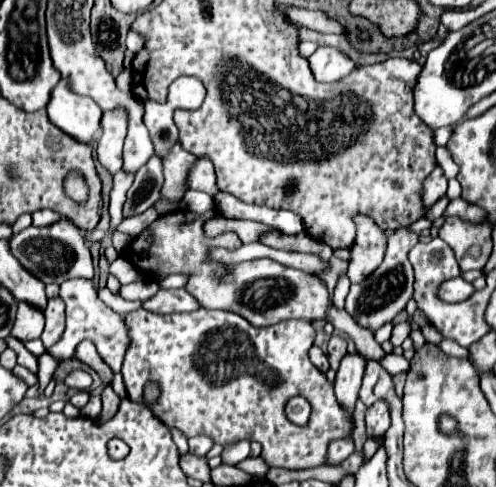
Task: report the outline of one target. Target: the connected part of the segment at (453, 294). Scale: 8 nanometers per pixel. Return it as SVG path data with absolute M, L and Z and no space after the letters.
M462 277L450 279L448 283L442 283L440 287L440 299L448 301L448 303L458 303L458 301L466 301L476 289L472 287L472 283L464 281Z

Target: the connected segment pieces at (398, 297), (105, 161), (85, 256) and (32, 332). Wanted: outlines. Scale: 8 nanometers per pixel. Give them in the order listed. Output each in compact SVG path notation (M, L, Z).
M398 227L394 231L394 235L388 239L388 253L386 253L382 265L372 275L368 275L362 283L356 283L350 287L344 309L354 317L354 321L360 327L376 333L378 327L390 323L412 299L414 271L412 271L412 265L410 265L406 253L410 251L410 247L414 247L418 243L418 239L420 239L418 233L410 231L408 227Z
M124 107L104 111L102 115L102 137L98 139L96 157L110 171L122 169L122 143L128 133L128 113Z
M62 219L50 227L28 227L22 233L16 233L10 237L10 253L18 259L18 263L30 271L36 279L42 283L64 283L66 279L84 277L94 279L94 265L88 251L88 245L80 233L80 229L68 221Z
M18 303L16 321L12 327L12 335L18 341L38 339L44 329L44 315L40 311L34 311L34 307L26 307L26 303Z

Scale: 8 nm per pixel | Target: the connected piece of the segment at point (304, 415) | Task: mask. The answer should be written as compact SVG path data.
M292 397L286 405L286 417L294 423L294 425L306 425L308 417L310 417L310 403L304 397Z

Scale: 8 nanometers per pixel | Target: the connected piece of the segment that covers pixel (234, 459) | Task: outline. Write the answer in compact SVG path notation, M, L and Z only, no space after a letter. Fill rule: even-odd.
M236 441L234 445L230 445L222 451L222 463L236 465L249 457L250 453L250 441ZM246 445L248 445L248 449L246 449Z

